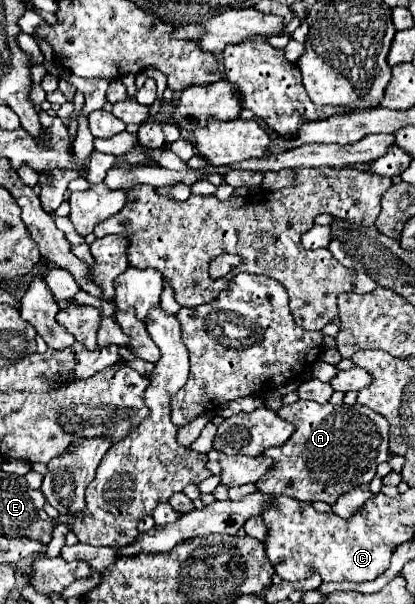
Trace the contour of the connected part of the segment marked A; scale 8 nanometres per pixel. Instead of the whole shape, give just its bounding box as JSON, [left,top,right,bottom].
[256,400,388,504]

